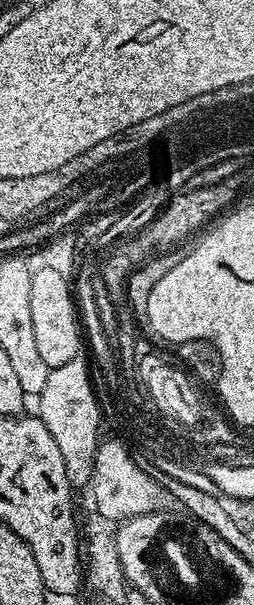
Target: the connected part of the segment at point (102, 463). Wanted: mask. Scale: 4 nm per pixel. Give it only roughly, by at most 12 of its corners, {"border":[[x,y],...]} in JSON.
{"border":[[120,439],[98,443],[91,487],[113,520],[173,514],[176,498]]}

